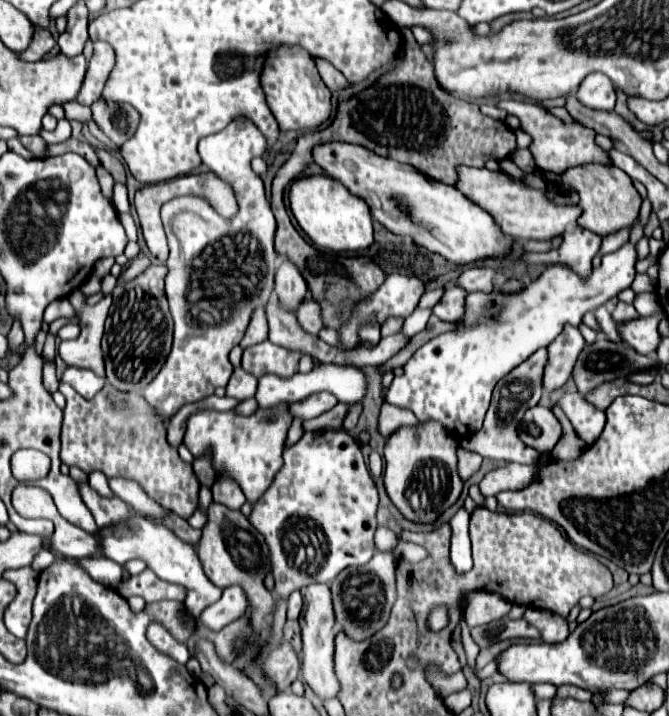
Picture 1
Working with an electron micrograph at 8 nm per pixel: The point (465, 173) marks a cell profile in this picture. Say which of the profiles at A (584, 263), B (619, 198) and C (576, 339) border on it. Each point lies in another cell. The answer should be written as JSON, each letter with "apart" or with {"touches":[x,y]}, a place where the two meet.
{"A":{"touches":[568,229]},"B":{"touches":[580,214]},"C":"apart"}

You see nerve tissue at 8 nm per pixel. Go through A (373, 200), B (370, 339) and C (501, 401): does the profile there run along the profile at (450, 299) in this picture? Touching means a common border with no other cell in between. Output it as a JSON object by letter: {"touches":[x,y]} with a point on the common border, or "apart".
{"A":"apart","B":"apart","C":"apart"}

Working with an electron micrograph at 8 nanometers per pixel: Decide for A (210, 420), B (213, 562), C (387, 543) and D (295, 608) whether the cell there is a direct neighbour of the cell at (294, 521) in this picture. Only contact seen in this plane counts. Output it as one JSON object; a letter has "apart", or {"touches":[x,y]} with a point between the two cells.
{"A":{"touches":[274,477]},"B":{"touches":[264,540]},"C":{"touches":[374,537]},"D":{"touches":[291,593]}}

